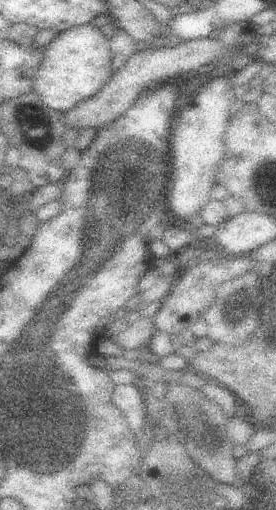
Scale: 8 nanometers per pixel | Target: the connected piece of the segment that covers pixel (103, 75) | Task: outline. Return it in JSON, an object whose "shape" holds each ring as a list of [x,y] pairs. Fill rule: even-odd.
{"shape":[[[92,23],[62,31],[46,45],[44,60],[34,73],[33,88],[42,102],[65,113],[98,94],[115,75],[110,43],[110,38]]]}

